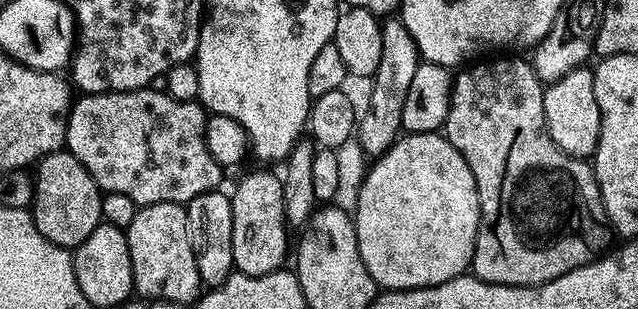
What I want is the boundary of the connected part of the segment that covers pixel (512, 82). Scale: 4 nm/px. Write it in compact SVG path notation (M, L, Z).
M517 55L502 57L505 57L502 61L489 61L486 65L474 64L473 70L469 70L469 67L462 68L458 72L462 73L453 77L453 93L449 97L449 110L443 126L443 135L451 143L451 147L455 147L455 151L459 151L459 155L463 155L467 167L471 167L471 175L475 175L475 187L481 208L481 222L477 228L477 238L473 248L472 276L479 278L480 281L490 281L496 285L542 285L551 279L559 279L559 275L567 275L567 271L575 271L575 267L583 267L589 261L596 261L612 246L609 244L615 241L615 234L605 214L603 199L593 174L592 164L580 157L567 155L553 142L547 131L543 115L543 95L546 86L538 79L532 64L528 60L520 61L517 58L520 56Z

